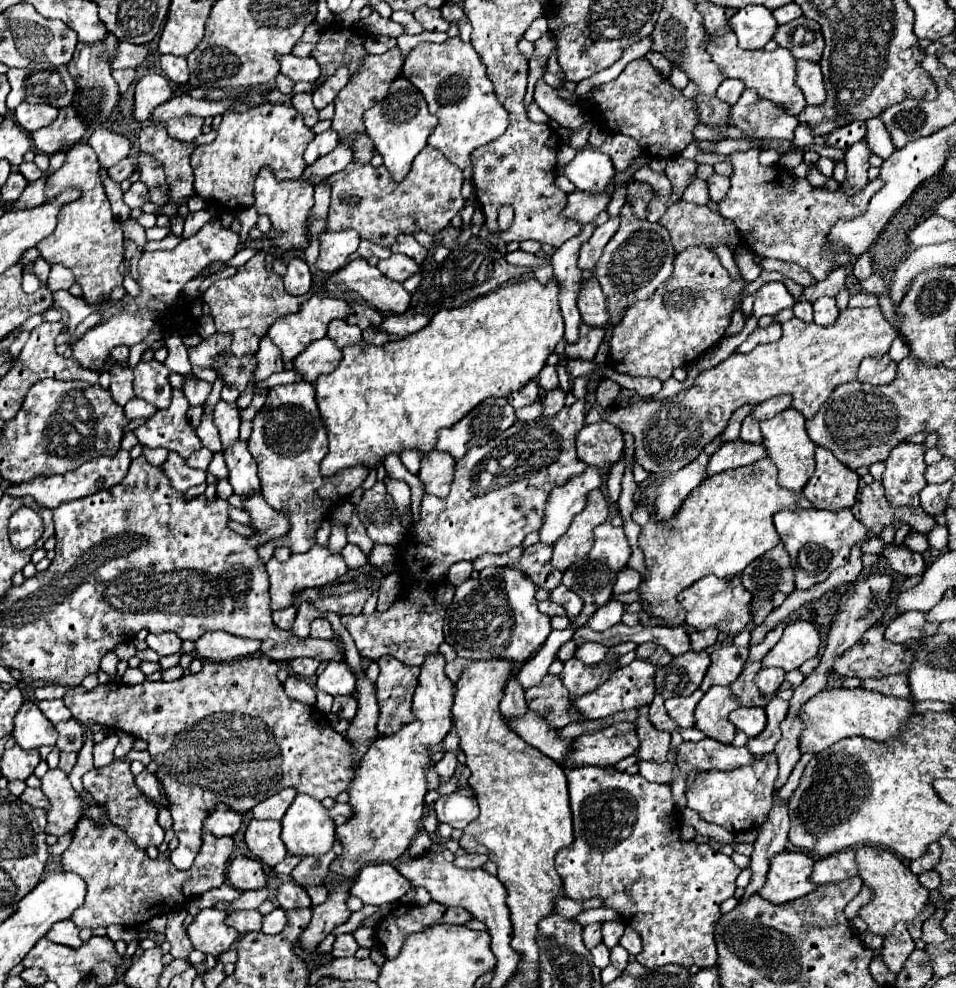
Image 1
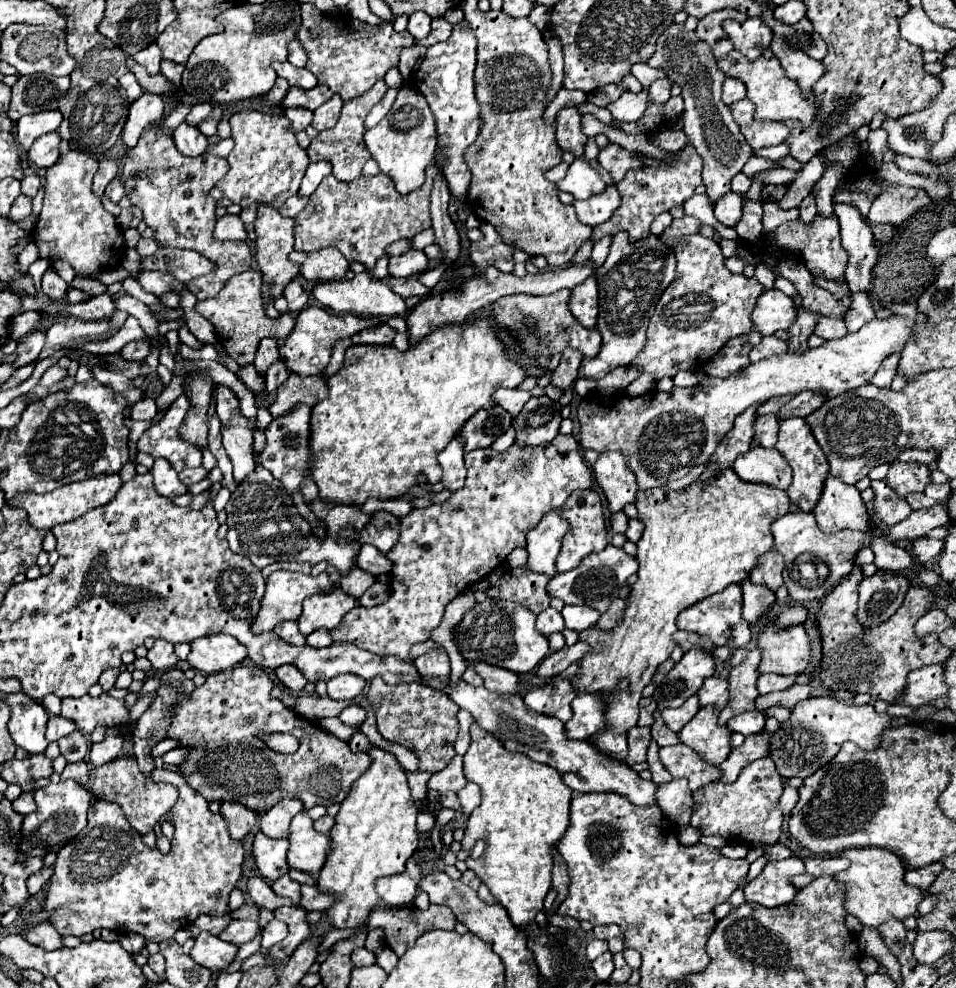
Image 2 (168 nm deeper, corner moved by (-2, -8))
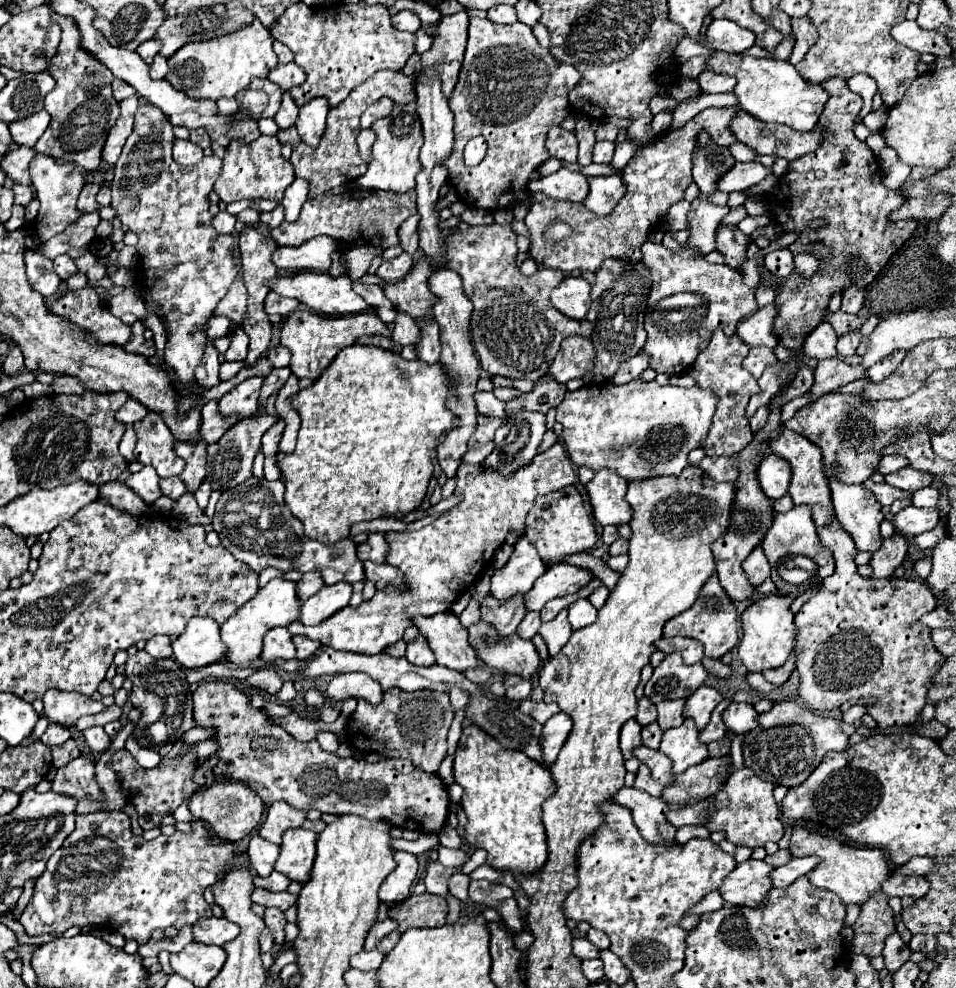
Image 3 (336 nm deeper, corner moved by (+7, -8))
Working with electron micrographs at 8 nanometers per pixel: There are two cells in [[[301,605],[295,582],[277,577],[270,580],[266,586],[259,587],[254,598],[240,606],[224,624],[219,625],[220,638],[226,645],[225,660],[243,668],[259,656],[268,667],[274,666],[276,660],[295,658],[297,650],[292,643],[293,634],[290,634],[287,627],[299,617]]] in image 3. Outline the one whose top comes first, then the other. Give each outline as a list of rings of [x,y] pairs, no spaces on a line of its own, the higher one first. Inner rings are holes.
[[[277,577],[264,587],[259,587],[254,598],[240,606],[224,624],[219,625],[220,638],[226,645],[225,660],[236,666],[248,666],[262,653],[263,638],[272,628],[288,627],[299,617],[302,601],[297,596],[297,583]]]
[[[287,627],[272,628],[264,635],[260,658],[266,666],[274,666],[276,660],[292,660],[296,657],[297,650],[292,643],[292,635]]]

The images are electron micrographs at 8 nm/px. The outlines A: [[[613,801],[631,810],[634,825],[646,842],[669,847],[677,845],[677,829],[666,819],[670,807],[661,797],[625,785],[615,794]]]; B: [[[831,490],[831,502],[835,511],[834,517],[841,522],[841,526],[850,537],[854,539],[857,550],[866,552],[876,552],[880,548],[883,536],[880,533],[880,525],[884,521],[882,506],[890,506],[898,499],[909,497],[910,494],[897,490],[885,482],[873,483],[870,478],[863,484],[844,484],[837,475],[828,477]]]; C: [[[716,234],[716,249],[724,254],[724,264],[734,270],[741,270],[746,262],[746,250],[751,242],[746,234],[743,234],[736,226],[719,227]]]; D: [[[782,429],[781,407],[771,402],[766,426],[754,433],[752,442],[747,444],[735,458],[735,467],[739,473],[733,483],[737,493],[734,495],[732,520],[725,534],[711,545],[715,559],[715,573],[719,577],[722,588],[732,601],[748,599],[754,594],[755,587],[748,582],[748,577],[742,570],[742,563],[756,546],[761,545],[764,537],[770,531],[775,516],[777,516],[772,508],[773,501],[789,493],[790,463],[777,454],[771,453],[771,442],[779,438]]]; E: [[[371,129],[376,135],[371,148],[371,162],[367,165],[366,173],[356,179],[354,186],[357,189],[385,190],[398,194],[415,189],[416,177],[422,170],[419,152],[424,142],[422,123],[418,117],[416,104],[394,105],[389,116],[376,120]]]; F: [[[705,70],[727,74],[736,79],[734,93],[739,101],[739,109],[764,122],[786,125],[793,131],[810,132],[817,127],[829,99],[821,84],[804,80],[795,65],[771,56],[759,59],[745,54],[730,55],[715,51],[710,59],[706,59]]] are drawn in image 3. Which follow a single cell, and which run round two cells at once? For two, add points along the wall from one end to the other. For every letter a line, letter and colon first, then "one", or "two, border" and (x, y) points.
A: one
B: two, border (861, 484), (867, 487), (882, 505)
C: one
D: two, border (771, 453), (757, 466), (756, 474), (758, 485), (772, 501)
E: one
F: one

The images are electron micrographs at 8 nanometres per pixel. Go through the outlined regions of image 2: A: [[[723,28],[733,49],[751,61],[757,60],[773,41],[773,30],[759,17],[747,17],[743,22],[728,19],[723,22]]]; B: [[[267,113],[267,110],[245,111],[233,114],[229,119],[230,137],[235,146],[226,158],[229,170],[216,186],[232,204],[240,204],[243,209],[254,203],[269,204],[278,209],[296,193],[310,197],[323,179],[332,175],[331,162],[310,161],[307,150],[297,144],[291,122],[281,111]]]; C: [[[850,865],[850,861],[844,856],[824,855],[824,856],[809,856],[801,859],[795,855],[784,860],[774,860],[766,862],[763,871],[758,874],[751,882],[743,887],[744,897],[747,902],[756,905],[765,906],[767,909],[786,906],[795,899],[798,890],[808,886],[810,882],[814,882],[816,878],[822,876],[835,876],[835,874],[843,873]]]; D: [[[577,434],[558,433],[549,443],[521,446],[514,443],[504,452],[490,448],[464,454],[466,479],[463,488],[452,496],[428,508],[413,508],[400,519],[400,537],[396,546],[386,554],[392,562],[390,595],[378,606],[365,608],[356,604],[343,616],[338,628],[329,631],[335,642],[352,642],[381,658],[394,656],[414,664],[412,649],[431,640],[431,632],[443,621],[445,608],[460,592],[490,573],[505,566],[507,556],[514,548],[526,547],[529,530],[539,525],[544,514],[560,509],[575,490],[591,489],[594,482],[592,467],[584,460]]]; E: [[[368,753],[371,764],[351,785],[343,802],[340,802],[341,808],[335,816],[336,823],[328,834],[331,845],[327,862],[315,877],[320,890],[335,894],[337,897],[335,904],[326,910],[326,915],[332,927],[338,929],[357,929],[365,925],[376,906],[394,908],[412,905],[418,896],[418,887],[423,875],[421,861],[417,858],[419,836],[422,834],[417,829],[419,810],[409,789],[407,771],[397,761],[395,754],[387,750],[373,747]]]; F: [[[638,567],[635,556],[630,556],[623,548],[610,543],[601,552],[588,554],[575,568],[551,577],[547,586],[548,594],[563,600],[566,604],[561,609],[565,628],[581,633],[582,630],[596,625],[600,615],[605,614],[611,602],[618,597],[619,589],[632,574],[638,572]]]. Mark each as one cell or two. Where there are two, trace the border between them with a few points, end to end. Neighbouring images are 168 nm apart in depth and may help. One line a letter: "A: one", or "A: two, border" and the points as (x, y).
A: one
B: two, border (310, 161), (302, 175), (298, 192)
C: two, border (803, 859), (804, 872), (797, 874), (791, 880), (798, 889)
D: one
E: two, border (416, 856), (412, 856), (399, 873), (384, 875), (374, 882), (378, 905)
F: two, border (566, 605), (586, 604), (600, 614)

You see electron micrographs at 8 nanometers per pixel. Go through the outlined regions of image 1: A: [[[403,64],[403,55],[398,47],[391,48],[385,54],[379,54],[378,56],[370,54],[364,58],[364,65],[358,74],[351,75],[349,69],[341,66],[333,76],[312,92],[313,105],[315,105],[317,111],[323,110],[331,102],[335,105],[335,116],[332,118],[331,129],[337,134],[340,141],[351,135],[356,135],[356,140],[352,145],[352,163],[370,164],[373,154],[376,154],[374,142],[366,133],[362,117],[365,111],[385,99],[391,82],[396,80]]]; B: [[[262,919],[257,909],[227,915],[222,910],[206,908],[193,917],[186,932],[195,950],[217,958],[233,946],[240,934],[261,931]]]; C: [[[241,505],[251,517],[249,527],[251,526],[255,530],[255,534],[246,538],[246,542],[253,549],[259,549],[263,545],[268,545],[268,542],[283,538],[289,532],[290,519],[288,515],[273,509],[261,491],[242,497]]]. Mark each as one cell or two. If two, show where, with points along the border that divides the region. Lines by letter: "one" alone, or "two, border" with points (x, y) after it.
A: two, border (351, 75), (341, 89), (332, 102)
B: two, border (228, 915), (224, 922), (240, 933)
C: one

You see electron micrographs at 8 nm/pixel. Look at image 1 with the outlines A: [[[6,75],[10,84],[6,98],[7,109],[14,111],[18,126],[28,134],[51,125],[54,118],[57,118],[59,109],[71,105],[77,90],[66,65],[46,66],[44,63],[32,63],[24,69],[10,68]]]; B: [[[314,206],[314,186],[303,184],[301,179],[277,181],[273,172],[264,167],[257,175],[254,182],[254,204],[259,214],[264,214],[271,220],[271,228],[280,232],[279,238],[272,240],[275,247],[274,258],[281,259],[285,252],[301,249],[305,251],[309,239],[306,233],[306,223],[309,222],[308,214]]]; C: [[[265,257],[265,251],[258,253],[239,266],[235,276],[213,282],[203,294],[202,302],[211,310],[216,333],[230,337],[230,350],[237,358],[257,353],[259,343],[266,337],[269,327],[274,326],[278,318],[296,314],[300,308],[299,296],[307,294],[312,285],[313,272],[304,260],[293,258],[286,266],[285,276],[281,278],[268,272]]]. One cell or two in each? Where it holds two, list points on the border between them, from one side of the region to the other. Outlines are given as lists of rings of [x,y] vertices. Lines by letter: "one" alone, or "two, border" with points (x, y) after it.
A: two, border (58, 109), (49, 103), (29, 103), (23, 101), (13, 110)
B: one
C: two, border (282, 278), (284, 288), (292, 295), (298, 297)

